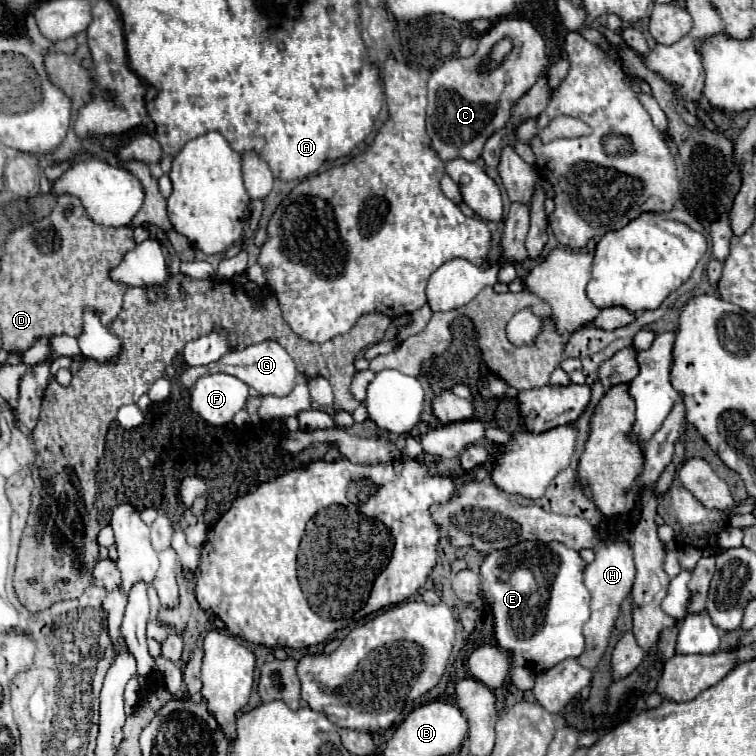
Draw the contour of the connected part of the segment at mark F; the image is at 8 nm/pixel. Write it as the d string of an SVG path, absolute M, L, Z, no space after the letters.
M207 374L191 392L191 408L209 424L223 426L245 408L249 386L231 374Z

